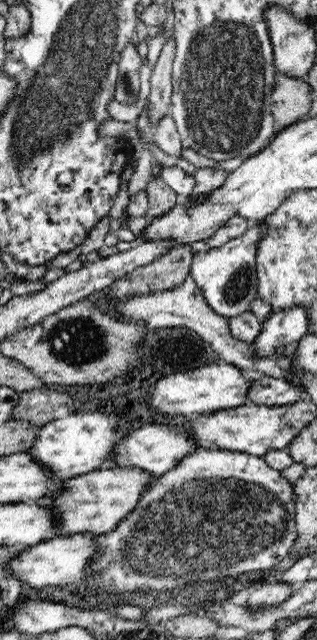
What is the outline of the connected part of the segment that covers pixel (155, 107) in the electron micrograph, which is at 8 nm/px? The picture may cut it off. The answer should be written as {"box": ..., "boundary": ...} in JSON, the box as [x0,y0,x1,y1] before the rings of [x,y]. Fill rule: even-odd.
{"box":[150,33,176,125],"boundary":[[[174,33],[167,38],[150,76],[150,117],[156,125],[159,118],[170,112],[172,87],[172,68],[176,55]]]}

